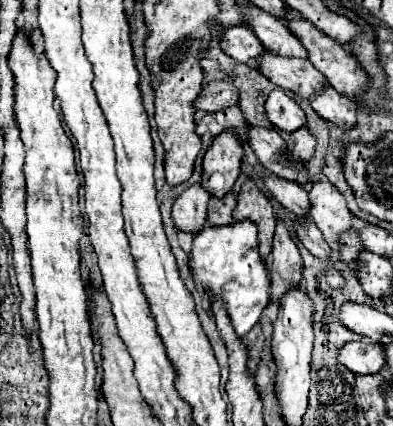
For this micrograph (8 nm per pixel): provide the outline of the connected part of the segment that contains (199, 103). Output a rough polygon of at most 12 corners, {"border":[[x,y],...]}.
{"border":[[228,80],[210,82],[196,110],[218,112],[238,102],[240,92]]}

